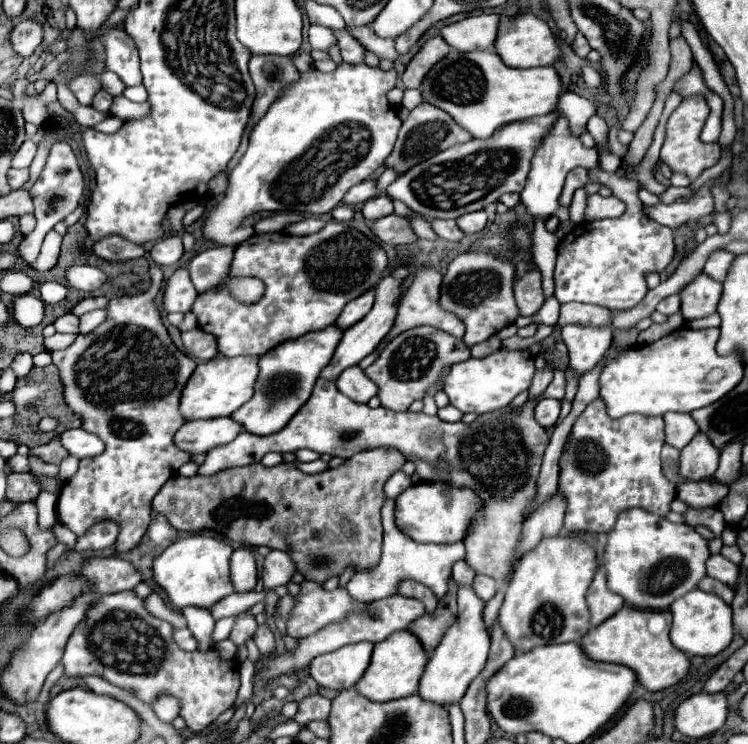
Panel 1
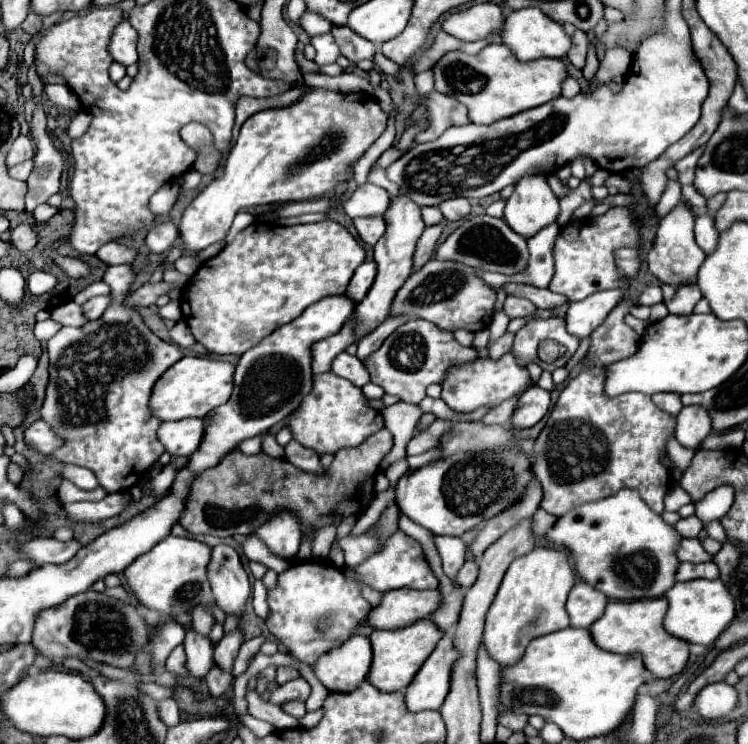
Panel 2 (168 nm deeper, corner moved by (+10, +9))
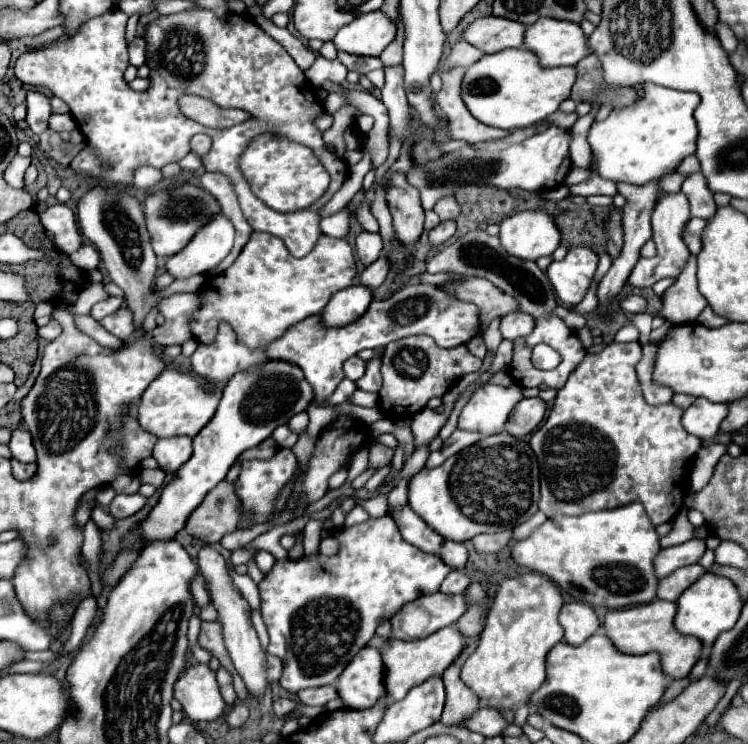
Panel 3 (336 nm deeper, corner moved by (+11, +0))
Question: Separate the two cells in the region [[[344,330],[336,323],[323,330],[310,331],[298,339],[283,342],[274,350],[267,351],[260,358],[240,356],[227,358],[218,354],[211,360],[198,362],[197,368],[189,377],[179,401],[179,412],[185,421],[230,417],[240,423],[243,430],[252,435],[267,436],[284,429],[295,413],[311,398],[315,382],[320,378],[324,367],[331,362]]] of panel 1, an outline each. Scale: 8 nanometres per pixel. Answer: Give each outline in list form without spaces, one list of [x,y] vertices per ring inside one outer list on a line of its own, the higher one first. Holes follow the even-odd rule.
[[[336,323],[323,330],[310,331],[298,339],[283,342],[259,358],[254,393],[247,403],[231,414],[233,421],[252,435],[267,436],[284,429],[295,413],[311,398],[315,382],[331,362],[344,330]]]
[[[218,354],[211,360],[198,362],[189,377],[179,401],[179,412],[185,421],[230,417],[239,407],[247,403],[254,393],[259,373],[259,358],[240,356],[227,358]]]

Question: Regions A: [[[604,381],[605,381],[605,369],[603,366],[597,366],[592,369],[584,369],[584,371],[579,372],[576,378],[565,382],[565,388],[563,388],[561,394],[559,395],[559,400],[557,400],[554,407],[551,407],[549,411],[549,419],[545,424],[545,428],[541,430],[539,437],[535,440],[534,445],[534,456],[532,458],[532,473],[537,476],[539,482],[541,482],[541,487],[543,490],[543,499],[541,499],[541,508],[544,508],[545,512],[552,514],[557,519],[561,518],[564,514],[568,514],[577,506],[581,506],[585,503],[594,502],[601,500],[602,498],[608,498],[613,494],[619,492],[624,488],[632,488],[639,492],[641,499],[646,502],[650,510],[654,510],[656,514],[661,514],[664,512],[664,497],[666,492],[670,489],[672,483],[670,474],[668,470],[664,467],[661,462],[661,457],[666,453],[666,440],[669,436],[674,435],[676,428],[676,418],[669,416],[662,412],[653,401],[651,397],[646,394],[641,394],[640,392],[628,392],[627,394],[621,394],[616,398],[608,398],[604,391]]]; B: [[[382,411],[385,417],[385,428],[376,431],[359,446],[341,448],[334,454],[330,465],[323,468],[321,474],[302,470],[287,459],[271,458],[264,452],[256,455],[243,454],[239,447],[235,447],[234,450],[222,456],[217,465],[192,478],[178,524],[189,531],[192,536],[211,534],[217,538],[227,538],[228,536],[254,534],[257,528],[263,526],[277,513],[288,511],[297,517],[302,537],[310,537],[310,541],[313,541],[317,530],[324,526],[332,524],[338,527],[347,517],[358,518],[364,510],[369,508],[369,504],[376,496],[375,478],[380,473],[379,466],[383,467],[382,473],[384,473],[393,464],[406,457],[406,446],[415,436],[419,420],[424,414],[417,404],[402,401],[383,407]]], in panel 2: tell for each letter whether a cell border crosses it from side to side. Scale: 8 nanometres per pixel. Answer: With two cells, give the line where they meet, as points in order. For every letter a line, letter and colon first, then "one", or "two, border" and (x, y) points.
A: one
B: two, border (385, 428), (393, 436), (393, 442), (381, 464)

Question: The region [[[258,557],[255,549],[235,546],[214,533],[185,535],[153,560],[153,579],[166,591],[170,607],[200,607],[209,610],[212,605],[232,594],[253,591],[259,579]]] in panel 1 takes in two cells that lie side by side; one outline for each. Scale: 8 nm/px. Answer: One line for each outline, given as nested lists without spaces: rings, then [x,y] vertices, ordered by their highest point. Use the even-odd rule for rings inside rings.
[[[214,533],[185,535],[153,560],[153,579],[166,591],[170,607],[183,610],[185,607],[200,607],[209,610],[224,597],[234,594],[229,578],[228,563],[235,545]]]
[[[235,546],[228,563],[234,594],[247,594],[255,589],[259,579],[257,560],[255,549]]]

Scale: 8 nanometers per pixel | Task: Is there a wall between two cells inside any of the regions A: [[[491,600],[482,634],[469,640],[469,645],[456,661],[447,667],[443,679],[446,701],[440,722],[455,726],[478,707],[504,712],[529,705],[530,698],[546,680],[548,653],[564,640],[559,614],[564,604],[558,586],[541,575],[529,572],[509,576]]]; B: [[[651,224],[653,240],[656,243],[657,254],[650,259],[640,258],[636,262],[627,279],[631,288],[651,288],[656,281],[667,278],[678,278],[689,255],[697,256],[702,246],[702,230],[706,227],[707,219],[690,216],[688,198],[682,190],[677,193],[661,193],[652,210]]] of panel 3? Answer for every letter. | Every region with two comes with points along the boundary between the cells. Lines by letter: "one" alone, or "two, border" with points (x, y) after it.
A: two, border (479, 636), (473, 650), (463, 661), (459, 676), (481, 705)
B: two, border (691, 218), (683, 225), (681, 231), (681, 239), (690, 254)

